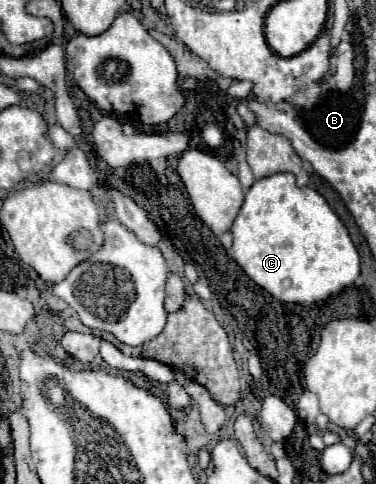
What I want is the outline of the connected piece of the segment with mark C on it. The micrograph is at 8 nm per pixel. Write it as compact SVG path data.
M292 173L256 181L232 225L234 259L274 299L308 306L338 295L360 275L360 255L348 229L311 186L298 187Z

